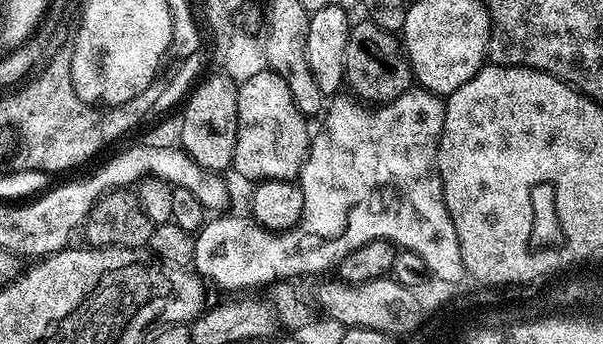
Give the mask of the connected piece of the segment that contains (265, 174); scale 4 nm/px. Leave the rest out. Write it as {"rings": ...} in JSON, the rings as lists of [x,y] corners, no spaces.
{"rings":[[[266,71],[240,82],[232,172],[246,177],[249,183],[294,180],[309,156],[311,129],[305,125],[306,117],[295,107],[295,99],[291,99],[291,91],[278,73]]]}

